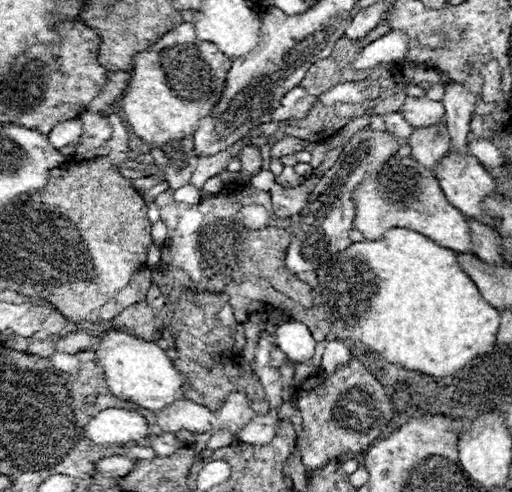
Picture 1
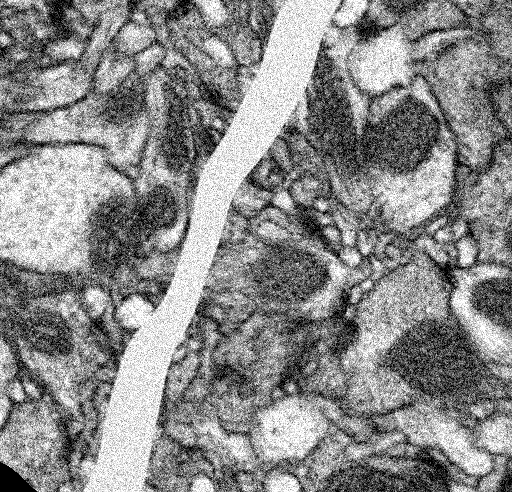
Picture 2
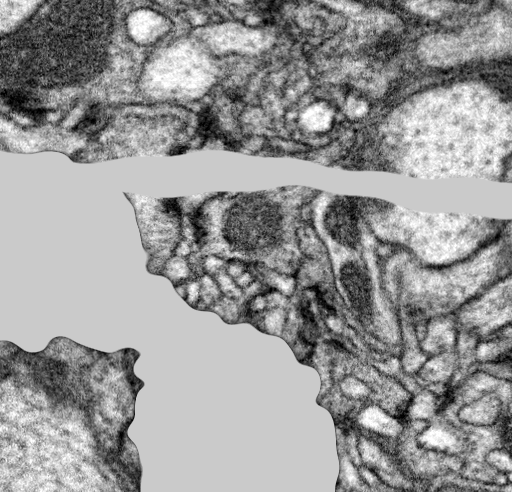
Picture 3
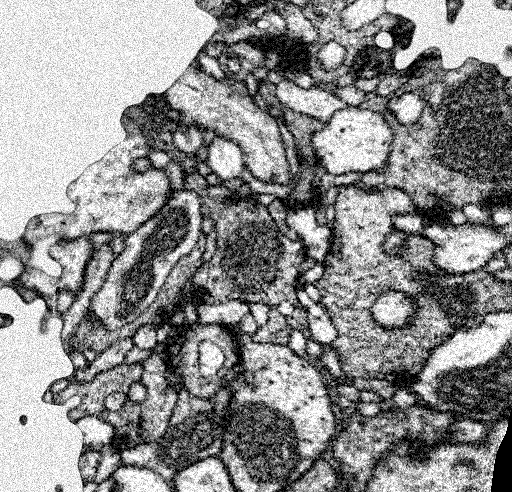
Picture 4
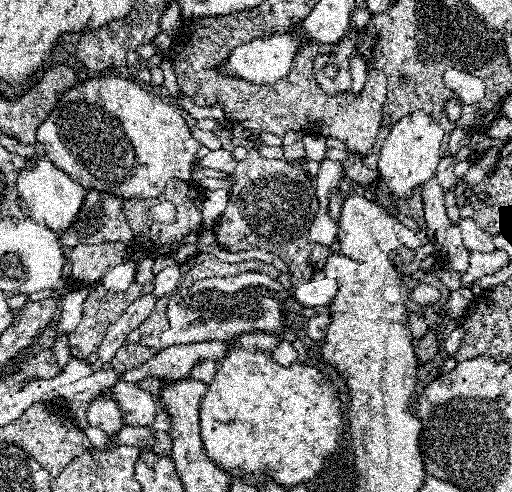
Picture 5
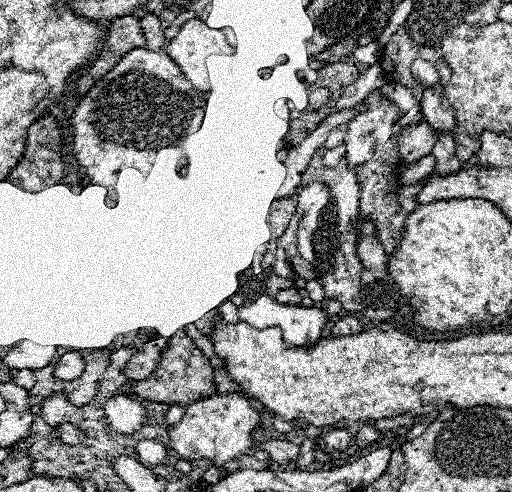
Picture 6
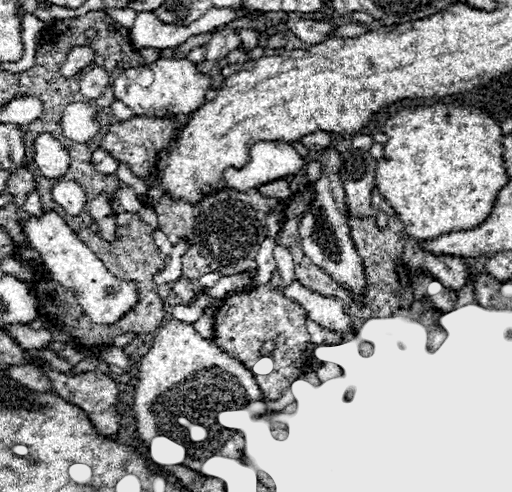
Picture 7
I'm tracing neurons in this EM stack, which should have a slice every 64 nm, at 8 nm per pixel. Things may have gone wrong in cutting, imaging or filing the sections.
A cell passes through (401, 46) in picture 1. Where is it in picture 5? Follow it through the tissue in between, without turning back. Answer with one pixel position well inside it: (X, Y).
(70, 317)

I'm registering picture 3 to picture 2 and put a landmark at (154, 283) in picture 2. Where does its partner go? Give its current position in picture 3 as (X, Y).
(317, 147)

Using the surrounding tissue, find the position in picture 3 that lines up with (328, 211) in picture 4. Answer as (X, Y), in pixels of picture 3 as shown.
(191, 133)

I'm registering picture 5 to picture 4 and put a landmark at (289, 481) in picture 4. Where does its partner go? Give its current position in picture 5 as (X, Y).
(57, 104)

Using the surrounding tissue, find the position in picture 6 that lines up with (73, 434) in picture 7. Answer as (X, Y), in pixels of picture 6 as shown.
(10, 136)

